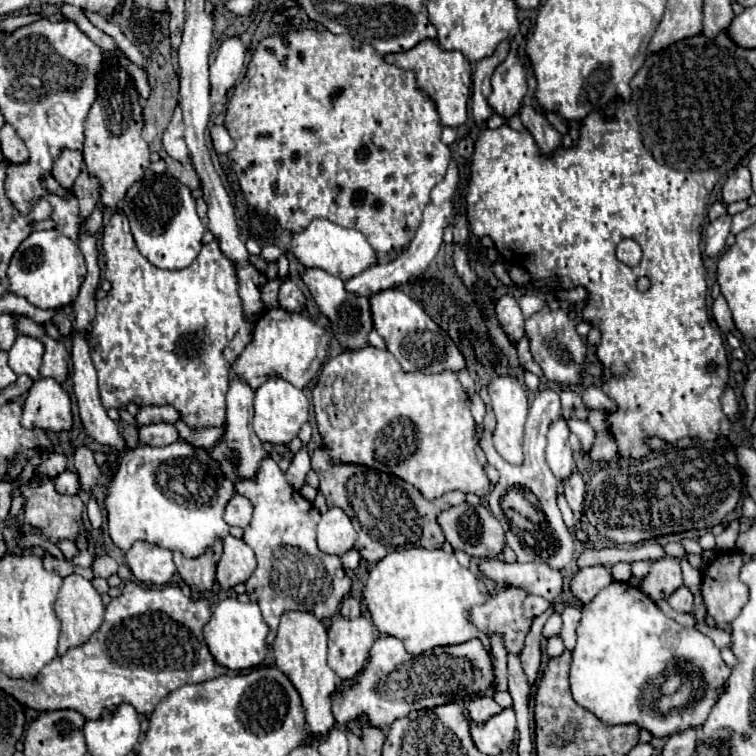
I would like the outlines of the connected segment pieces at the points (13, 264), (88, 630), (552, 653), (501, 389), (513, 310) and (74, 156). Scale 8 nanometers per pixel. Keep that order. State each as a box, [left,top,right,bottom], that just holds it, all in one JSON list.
[[8,230,86,308],[56,574,104,654],[546,636,565,658],[488,376,528,466],[496,296,524,344],[54,150,84,190]]

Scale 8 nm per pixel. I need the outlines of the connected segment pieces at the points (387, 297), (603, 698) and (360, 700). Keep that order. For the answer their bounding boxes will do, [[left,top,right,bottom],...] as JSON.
[[370,288,466,374],[570,582,730,738],[332,636,494,736]]

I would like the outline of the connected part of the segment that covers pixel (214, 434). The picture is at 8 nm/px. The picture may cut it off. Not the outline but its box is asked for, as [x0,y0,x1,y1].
[174,420,224,450]

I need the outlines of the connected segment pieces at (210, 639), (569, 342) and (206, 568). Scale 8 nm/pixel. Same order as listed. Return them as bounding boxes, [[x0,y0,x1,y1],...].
[[204,598,270,670],[526,306,586,386],[174,540,222,592]]

